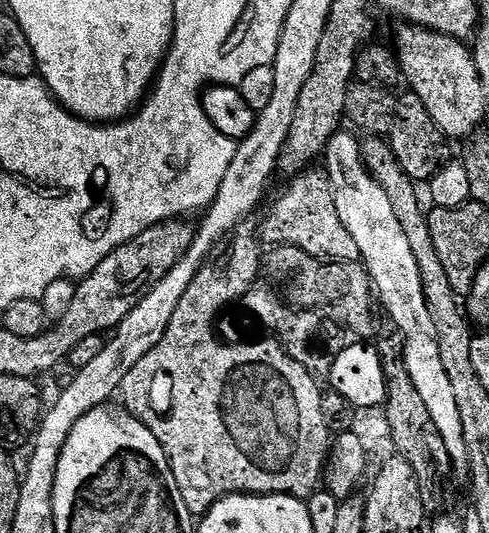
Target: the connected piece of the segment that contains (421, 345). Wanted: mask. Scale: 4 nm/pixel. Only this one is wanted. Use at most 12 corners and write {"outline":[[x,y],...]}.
{"outline":[[360,140],[321,156],[403,364],[454,474],[471,466],[437,329],[389,197]]}

